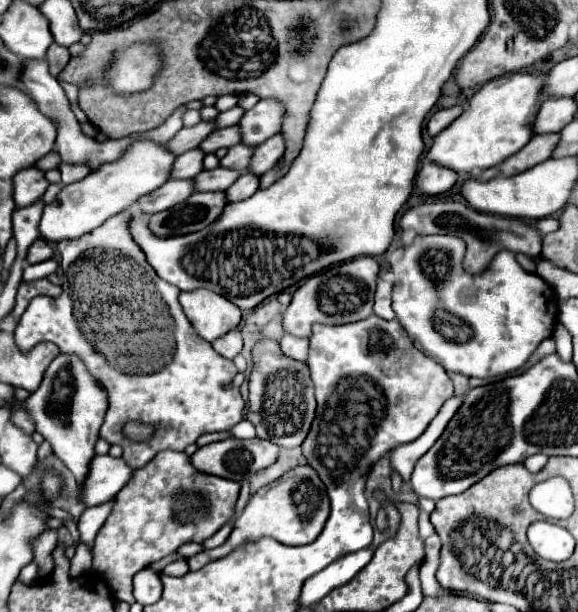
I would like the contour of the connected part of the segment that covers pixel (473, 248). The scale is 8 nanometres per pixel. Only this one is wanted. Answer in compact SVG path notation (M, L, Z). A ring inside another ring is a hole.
M426 202L420 206L414 206L404 212L400 218L402 230L416 230L416 234L452 234L466 242L466 258L464 266L466 270L482 272L484 266L500 252L510 250L514 254L526 254L526 256L538 256L542 248L542 236L534 226L528 226L526 222L518 218L504 218L504 216L492 216L492 214L480 214L478 210L462 204L462 202Z

